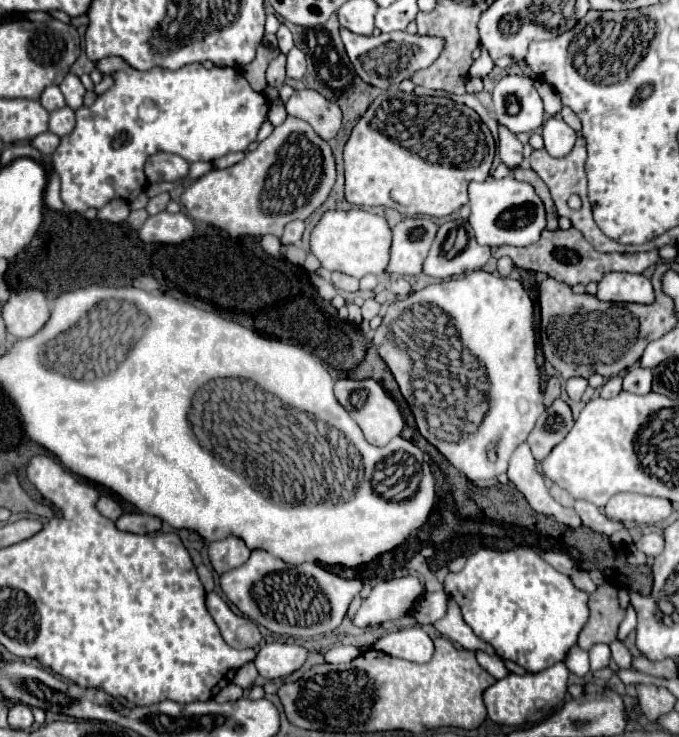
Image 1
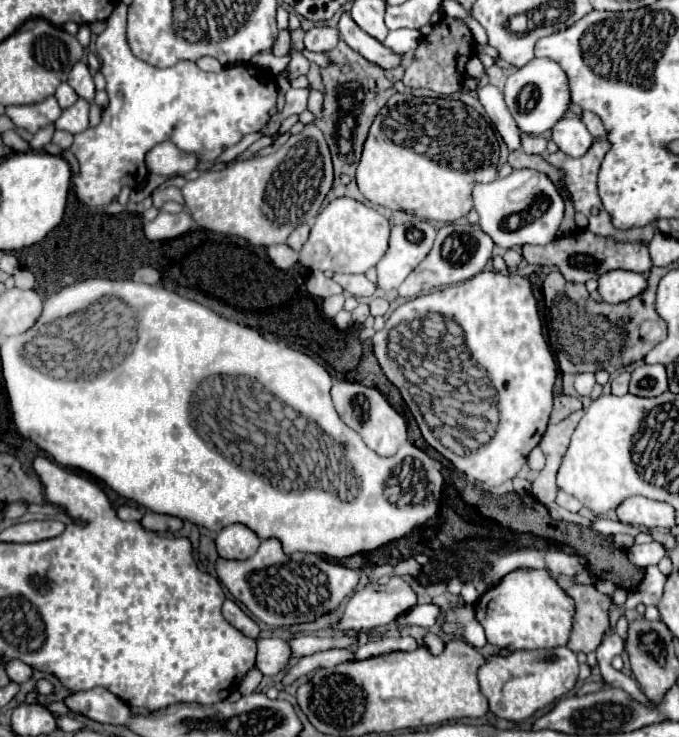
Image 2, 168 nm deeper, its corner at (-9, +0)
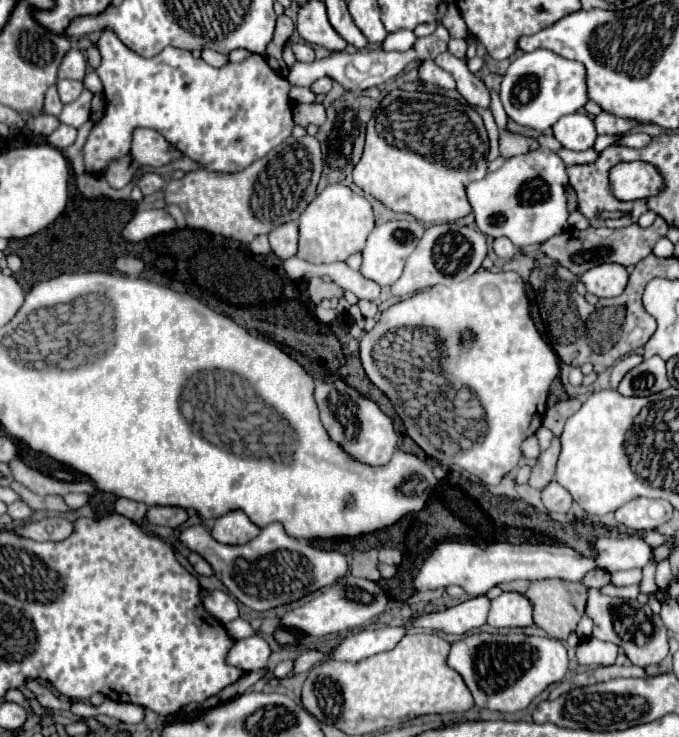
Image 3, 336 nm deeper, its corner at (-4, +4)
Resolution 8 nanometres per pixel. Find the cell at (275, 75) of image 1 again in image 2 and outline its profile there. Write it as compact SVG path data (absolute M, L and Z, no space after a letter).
M293 53L293 59L291 59L291 63L289 63L291 79L295 79L297 75L307 75L309 65L311 65L311 63L309 63L301 53Z

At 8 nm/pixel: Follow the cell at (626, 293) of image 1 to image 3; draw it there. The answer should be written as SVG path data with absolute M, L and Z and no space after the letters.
M606 263L586 271L580 277L580 281L586 285L588 293L594 293L596 297L618 297L626 289L628 277L630 275L626 267L620 267L616 263Z

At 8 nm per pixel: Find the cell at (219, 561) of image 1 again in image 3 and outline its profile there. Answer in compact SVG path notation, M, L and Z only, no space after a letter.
M230 511L228 515L222 515L216 519L212 529L212 537L224 545L244 545L258 533L260 529L244 515L244 511Z

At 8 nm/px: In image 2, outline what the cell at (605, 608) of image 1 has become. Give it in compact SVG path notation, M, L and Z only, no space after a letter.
M573 585L565 589L565 593L575 601L573 631L569 635L567 647L575 653L595 651L609 629L611 599L599 593L593 585Z

